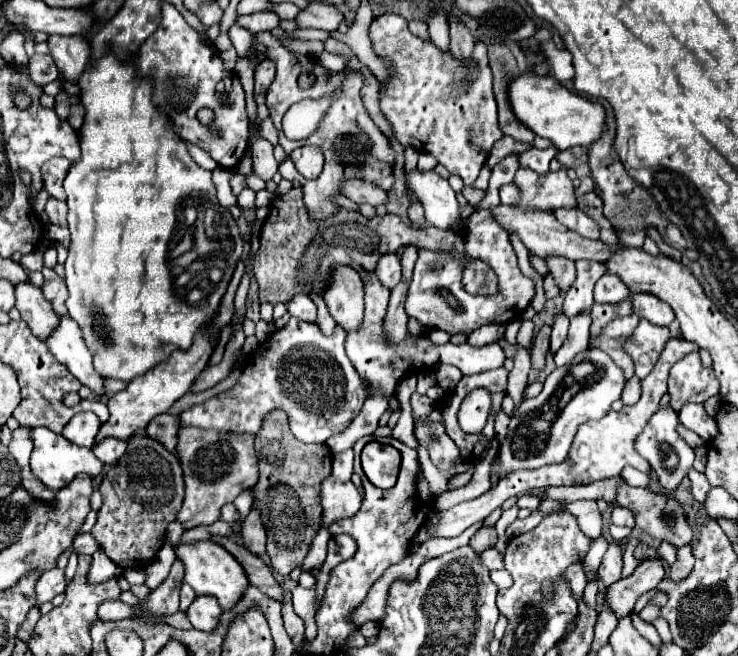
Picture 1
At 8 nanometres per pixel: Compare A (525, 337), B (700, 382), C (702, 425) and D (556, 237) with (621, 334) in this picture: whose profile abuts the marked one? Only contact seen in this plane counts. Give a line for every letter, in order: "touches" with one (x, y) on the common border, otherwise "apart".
A: apart
B: apart
C: apart
D: apart

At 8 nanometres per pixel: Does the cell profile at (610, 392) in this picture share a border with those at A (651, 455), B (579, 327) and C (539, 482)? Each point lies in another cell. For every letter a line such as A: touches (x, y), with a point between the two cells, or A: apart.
A: apart
B: touches (574, 357)
C: touches (566, 455)

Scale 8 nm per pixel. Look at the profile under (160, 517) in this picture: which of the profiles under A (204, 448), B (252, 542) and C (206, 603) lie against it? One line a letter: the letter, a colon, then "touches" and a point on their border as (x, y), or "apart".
A: touches (183, 481)
B: apart
C: apart

